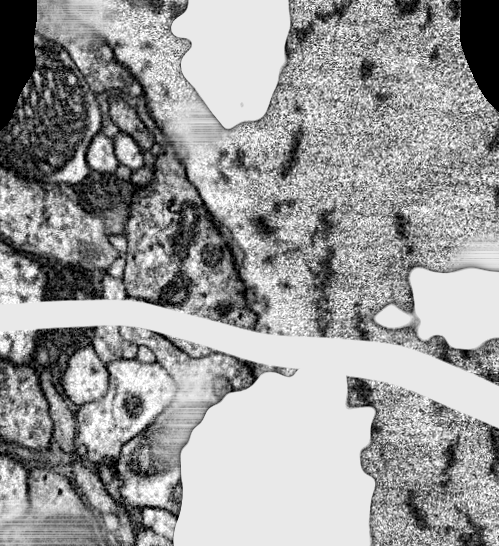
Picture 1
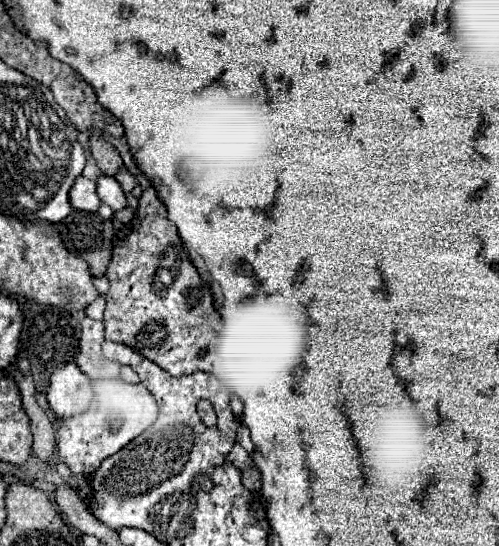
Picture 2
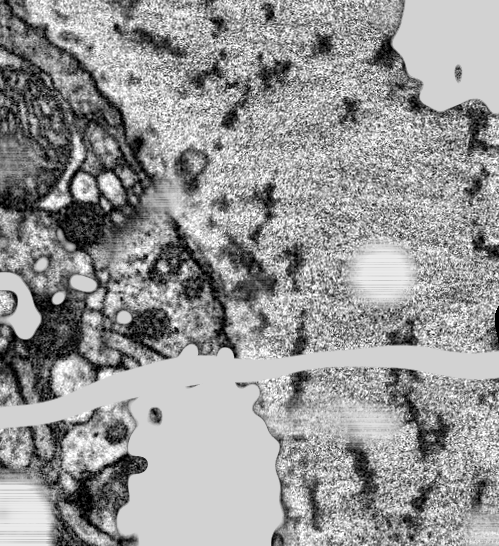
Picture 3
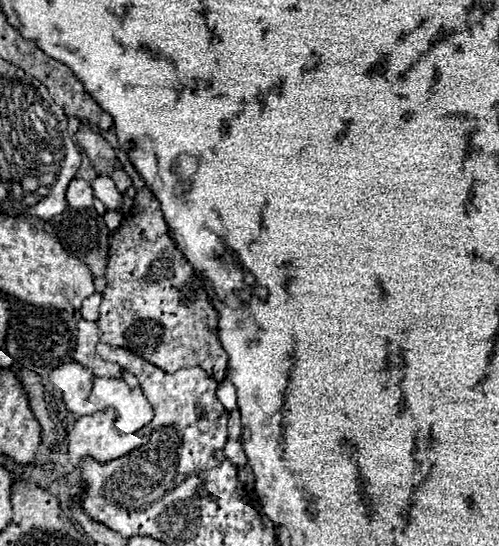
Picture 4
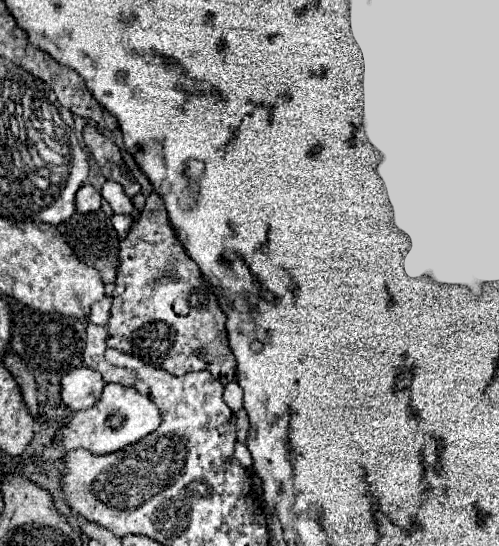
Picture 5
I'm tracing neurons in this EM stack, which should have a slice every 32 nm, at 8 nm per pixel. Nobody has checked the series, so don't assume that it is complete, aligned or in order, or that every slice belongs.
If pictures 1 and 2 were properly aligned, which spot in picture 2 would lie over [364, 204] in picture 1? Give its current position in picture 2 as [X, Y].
[345, 247]

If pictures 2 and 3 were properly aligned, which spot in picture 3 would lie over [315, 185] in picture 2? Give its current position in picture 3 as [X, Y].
[312, 162]

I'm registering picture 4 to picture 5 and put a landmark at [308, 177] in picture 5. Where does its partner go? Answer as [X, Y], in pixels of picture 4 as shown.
[301, 173]

